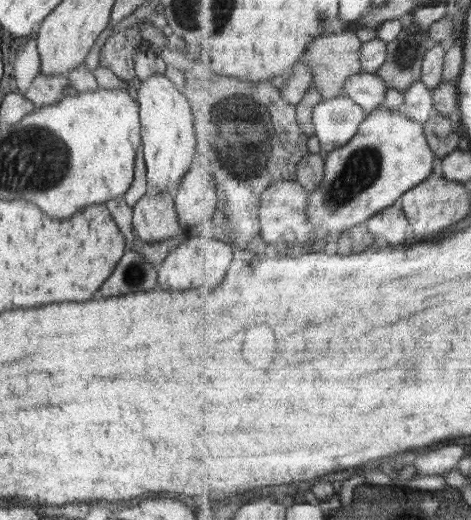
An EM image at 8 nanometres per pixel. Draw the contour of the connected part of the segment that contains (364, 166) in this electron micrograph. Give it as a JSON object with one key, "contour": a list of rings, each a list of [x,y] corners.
{"contour":[[[385,107],[367,117],[362,130],[345,147],[331,151],[327,158],[327,172],[320,187],[311,191],[309,217],[320,235],[340,237],[359,224],[367,224],[373,216],[400,203],[401,198],[413,188],[420,186],[434,174],[437,152],[429,141],[425,125],[407,114]]]}

